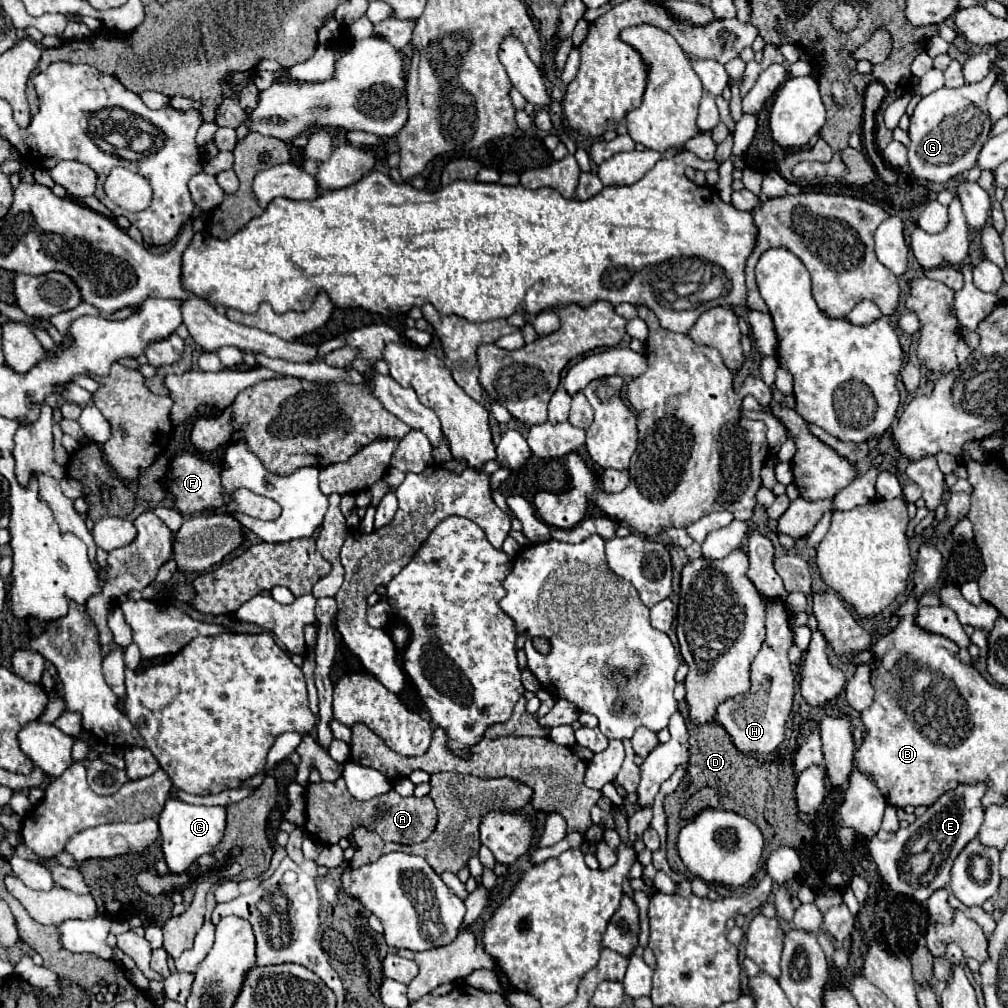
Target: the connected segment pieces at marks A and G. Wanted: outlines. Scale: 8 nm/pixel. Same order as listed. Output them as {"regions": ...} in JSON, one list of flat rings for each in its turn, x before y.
{"regions":[[[344,778,336,782,320,782,306,786,306,832,320,844,338,844,340,838,352,836,356,828,366,828,376,832,384,842,402,842,414,844,424,842,436,826,436,806,430,796,400,796,396,790,390,790,382,796,376,796,368,802,356,800,348,790]],[[992,72,976,82,968,84,956,90,950,88,938,88,932,94,924,96,914,114,910,116,910,146,908,146,908,162,912,168,912,174,918,180,930,180,938,184,946,184,952,180,952,176,970,170,980,154,980,148,988,140,992,122,988,116,986,106,986,94,996,82,996,76]]]}

